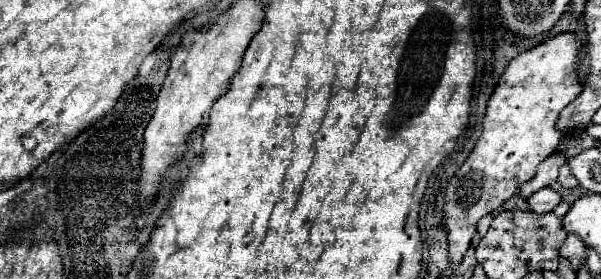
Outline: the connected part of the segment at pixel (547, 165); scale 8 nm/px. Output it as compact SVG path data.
M552 153L548 159L544 159L544 163L540 165L540 169L536 171L534 179L530 183L524 183L520 187L520 195L522 197L530 197L532 193L536 193L538 189L542 187L548 187L550 183L556 181L556 175L558 175L558 169L566 163L566 155L564 153Z

